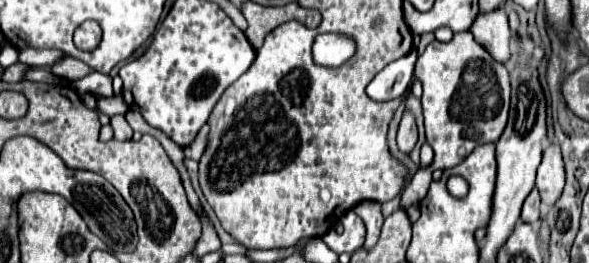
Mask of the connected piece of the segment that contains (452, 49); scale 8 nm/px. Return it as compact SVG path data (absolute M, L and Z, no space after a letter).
M468 31L456 33L450 43L432 41L418 57L414 77L424 87L424 127L426 141L434 149L434 159L428 167L418 169L410 185L404 189L400 199L402 209L408 209L424 199L430 187L430 177L436 169L450 169L464 161L478 145L496 143L506 127L510 109L510 79L506 67L492 59Z

